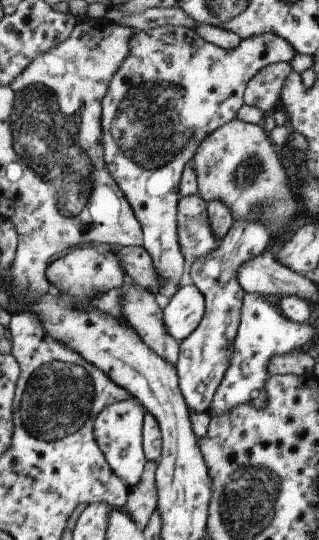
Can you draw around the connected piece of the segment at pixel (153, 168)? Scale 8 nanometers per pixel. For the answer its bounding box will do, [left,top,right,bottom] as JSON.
[101,26,295,300]

